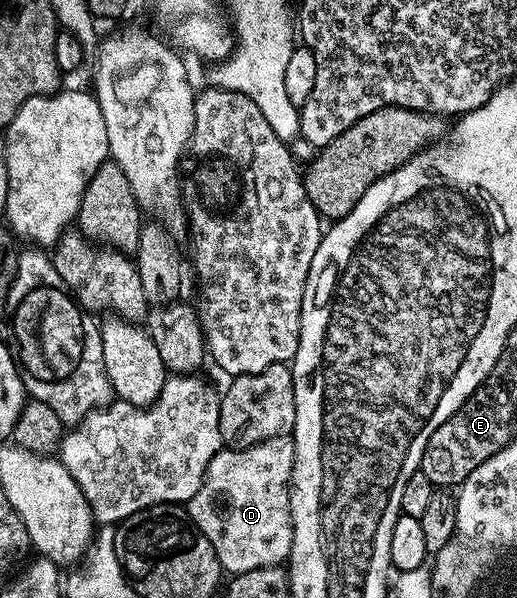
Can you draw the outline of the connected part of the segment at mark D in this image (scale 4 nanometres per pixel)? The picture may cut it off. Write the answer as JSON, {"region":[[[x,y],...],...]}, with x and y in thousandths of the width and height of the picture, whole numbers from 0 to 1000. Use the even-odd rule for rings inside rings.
{"region":[[[545,727],[476,751],[420,756],[375,831],[358,843],[381,885],[404,898],[433,957],[453,965],[482,952],[553,943],[567,911],[563,793],[571,737]]]}

